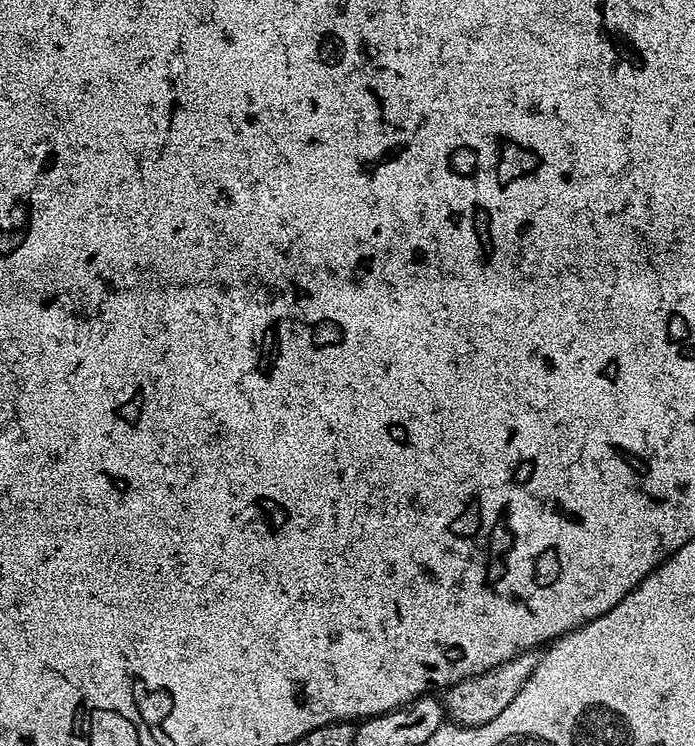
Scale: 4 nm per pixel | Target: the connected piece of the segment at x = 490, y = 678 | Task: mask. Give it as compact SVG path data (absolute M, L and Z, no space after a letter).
M535 651L523 652L490 670L477 676L467 676L456 684L450 684L442 692L442 703L447 719L462 728L477 728L490 718L498 718L514 698L518 698L518 690L526 686L530 674L534 674L538 656Z

